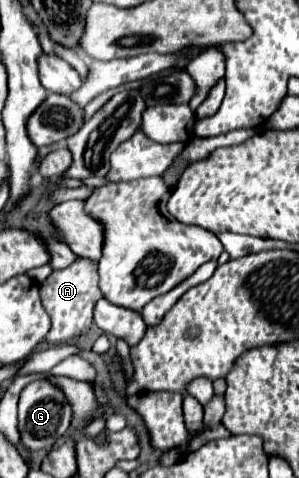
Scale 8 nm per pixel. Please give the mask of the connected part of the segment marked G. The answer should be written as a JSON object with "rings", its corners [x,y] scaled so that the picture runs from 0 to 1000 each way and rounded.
{"rings":[[[120,795],[100,799],[74,820],[67,820],[67,841],[60,841],[60,900],[67,900],[67,925],[94,941],[174,941],[181,925],[194,925],[234,891],[241,879],[241,858],[221,837],[221,828],[167,799],[154,795]]]}

